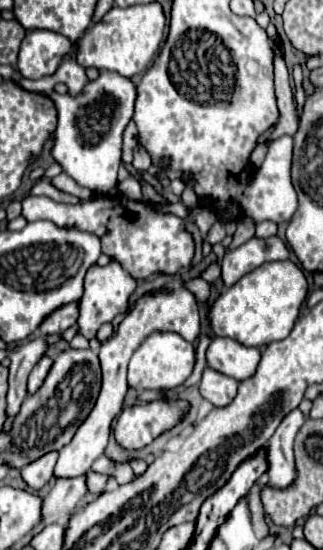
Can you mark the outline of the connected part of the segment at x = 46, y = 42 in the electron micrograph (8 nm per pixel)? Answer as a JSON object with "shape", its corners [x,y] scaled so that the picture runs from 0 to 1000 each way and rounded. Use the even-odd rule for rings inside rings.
{"shape":[[[102,53],[77,60],[53,125],[84,144],[127,144],[139,136],[164,136],[214,96],[220,75],[201,64],[139,53]]]}

